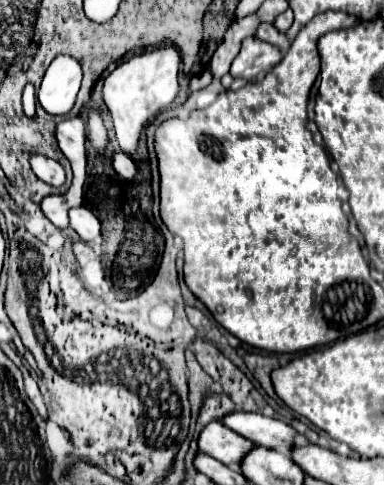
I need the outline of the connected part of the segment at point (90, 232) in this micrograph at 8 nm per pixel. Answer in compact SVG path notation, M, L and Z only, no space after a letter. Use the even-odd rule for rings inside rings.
M76 207L70 209L70 227L86 241L92 243L100 237L100 221L98 217L86 209L86 207Z

